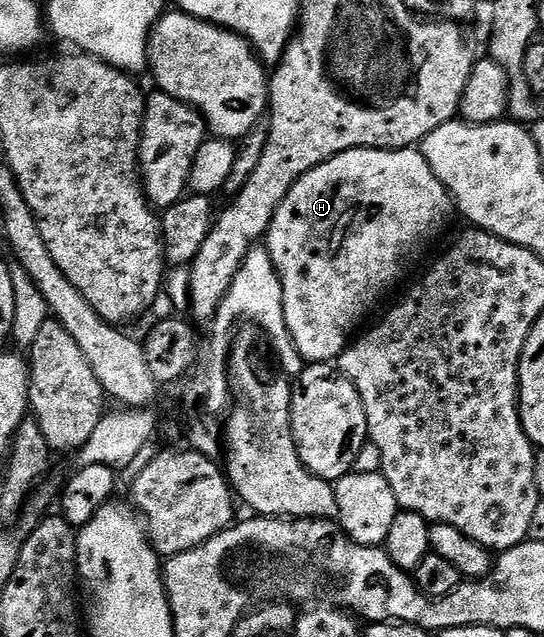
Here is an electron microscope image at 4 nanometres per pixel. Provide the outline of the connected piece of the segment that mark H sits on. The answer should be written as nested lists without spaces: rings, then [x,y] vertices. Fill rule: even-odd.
[[[409,148],[407,150],[347,150],[338,156],[334,156],[321,166],[314,167],[306,176],[302,176],[290,188],[290,192],[278,204],[274,212],[274,220],[270,224],[266,235],[266,249],[272,258],[272,263],[280,272],[280,283],[284,285],[284,311],[286,312],[286,324],[292,333],[294,344],[298,352],[304,357],[308,364],[328,364],[339,359],[340,353],[347,348],[353,337],[352,329],[356,322],[360,322],[371,312],[371,302],[376,302],[383,296],[384,290],[388,290],[400,278],[408,258],[412,258],[423,248],[423,238],[440,230],[444,226],[444,217],[450,210],[450,195],[447,188],[434,176],[430,164],[420,153],[419,149]]]

